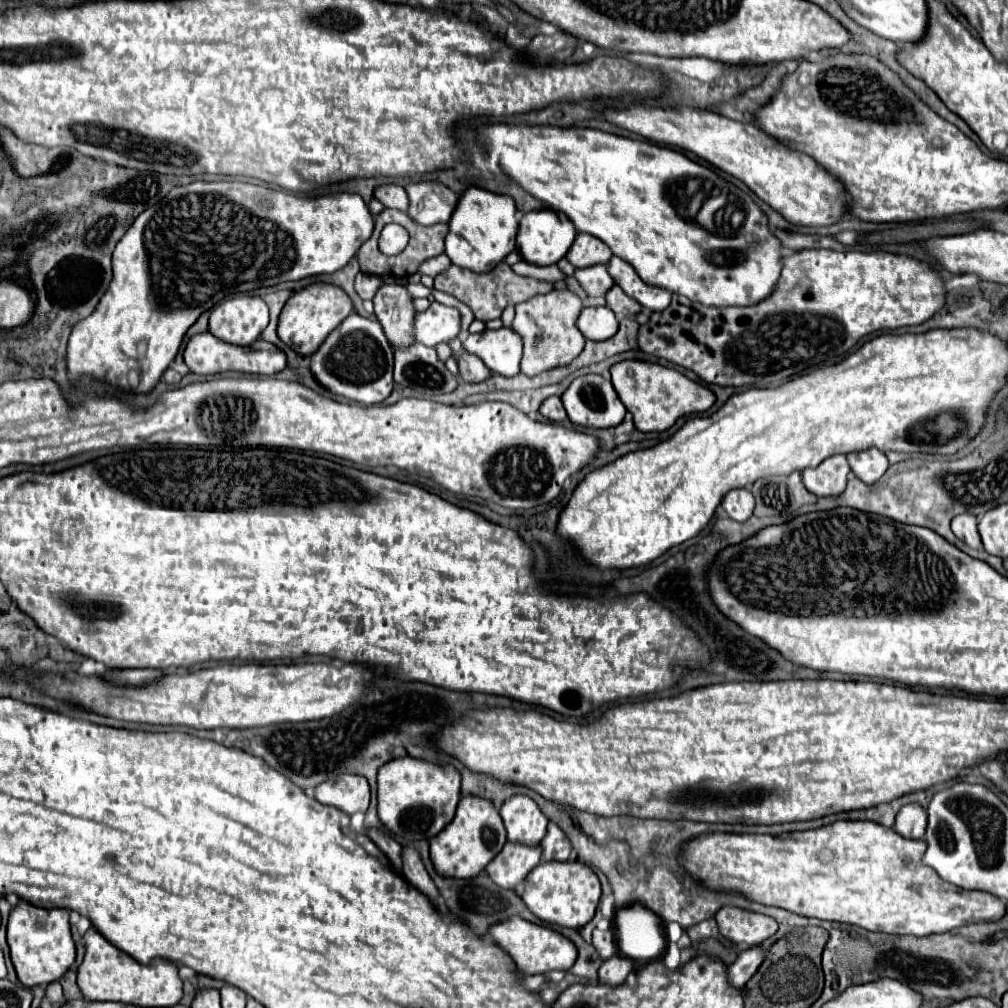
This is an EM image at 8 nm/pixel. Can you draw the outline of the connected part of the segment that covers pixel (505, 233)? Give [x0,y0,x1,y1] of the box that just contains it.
[445,187,517,273]

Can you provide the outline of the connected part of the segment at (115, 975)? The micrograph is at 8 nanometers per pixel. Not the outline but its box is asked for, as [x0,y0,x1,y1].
[77,927,183,1007]

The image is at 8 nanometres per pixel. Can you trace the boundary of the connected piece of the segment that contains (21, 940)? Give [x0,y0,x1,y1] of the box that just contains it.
[7,899,75,987]

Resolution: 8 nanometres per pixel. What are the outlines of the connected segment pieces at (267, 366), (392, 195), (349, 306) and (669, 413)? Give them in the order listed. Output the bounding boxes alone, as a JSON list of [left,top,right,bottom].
[[183,331,287,375],[375,185,409,211],[279,283,353,355],[611,361,715,431]]

